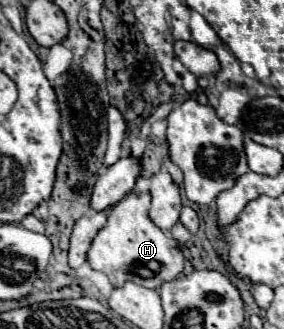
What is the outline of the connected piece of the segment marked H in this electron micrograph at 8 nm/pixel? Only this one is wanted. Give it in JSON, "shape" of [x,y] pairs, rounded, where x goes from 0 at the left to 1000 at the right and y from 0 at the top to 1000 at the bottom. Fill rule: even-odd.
{"shape":[[[454,587],[391,635],[391,647],[377,647],[377,684],[320,733],[306,799],[335,824],[370,830],[398,872],[433,872],[440,854],[468,854],[518,878],[553,878],[560,860],[602,854],[644,824],[644,763],[623,751],[595,708],[560,702],[560,690],[532,678],[518,653],[525,617],[525,587]]]}

